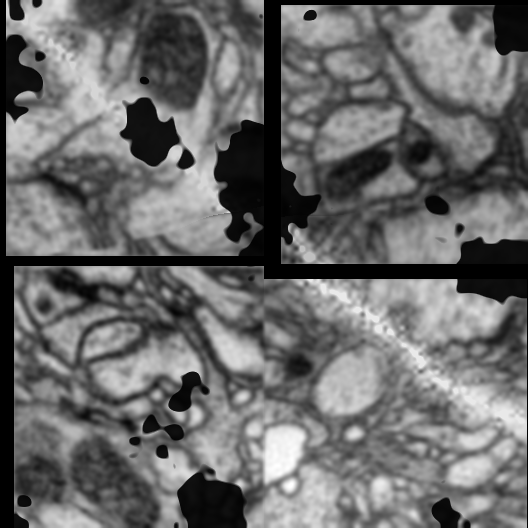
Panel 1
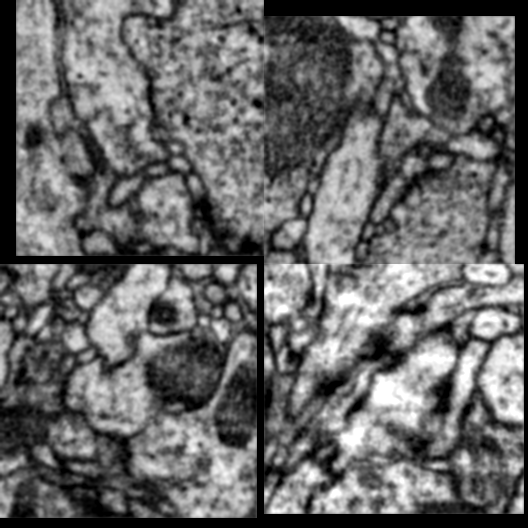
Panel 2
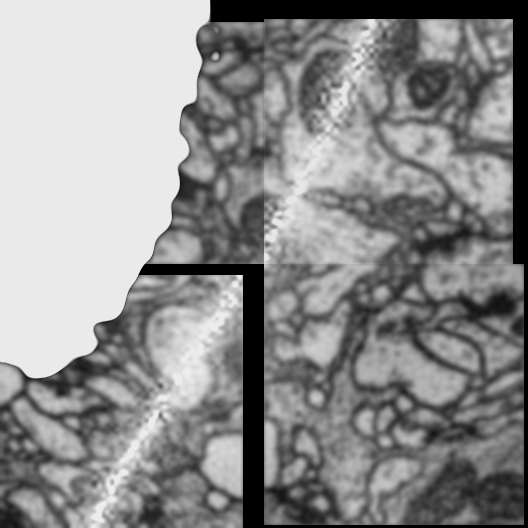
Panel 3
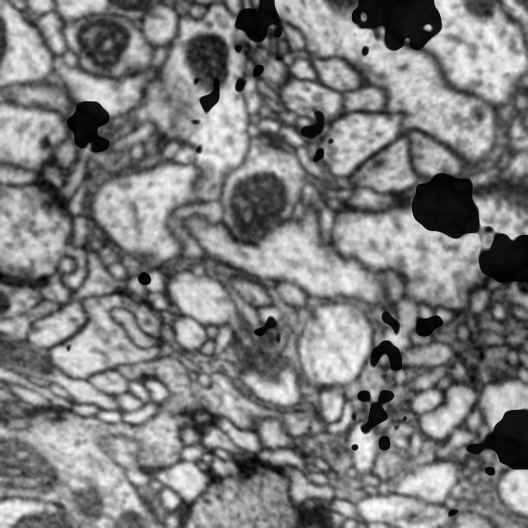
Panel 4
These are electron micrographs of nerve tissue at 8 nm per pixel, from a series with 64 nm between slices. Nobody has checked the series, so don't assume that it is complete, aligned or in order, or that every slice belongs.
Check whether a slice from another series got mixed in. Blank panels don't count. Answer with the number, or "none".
2

